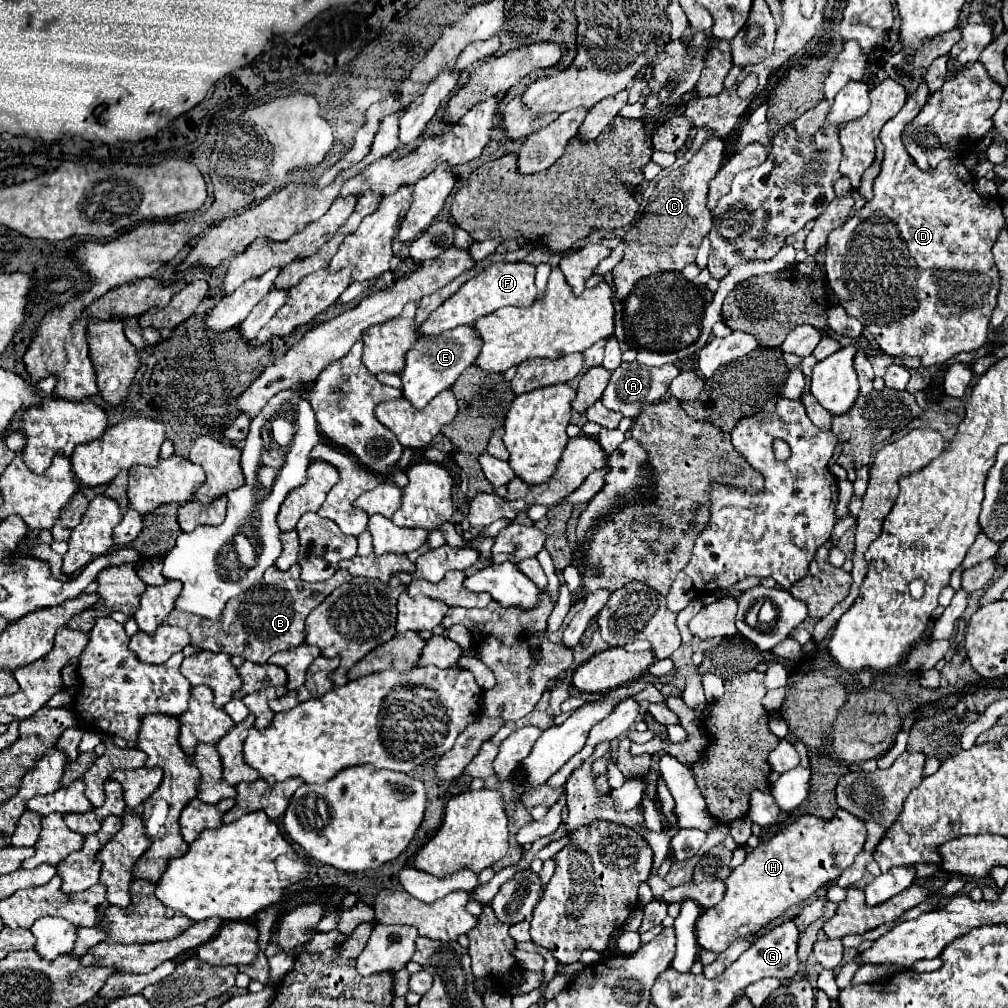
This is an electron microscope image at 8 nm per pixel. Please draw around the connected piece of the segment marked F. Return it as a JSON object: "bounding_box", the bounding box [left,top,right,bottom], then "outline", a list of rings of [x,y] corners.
{"bounding_box":[421,261,537,335],"outline":[[[527,261],[519,263],[491,263],[479,275],[469,279],[455,295],[451,295],[437,311],[429,315],[429,319],[421,325],[423,335],[439,335],[457,325],[473,325],[479,317],[485,317],[505,305],[515,307],[531,307],[537,299],[535,287],[535,265]]]}

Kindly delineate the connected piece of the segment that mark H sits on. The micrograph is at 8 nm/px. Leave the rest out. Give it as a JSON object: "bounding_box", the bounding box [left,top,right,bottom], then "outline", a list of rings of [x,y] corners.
{"bounding_box":[695,809,867,953],"outline":[[[837,809],[833,819],[821,819],[821,817],[815,817],[815,815],[803,815],[799,821],[793,821],[791,825],[781,829],[777,835],[773,835],[769,841],[761,841],[753,851],[747,853],[747,859],[743,861],[743,865],[733,869],[731,875],[727,877],[727,881],[725,881],[727,883],[725,897],[715,907],[705,909],[703,915],[699,917],[697,929],[695,929],[699,945],[703,949],[721,953],[735,939],[747,937],[751,933],[761,931],[767,923],[781,917],[791,905],[809,899],[817,889],[821,889],[829,881],[837,879],[847,867],[851,867],[857,853],[863,851],[865,839],[867,839],[867,831],[865,831],[863,821],[859,821],[857,817],[851,817],[843,809]]]}

